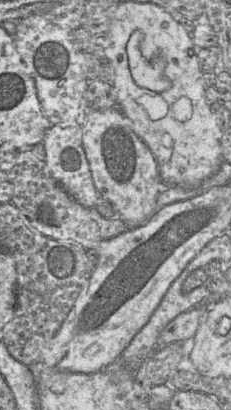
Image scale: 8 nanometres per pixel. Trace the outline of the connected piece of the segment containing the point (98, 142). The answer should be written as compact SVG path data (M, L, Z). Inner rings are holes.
M120 107L87 115L82 124L82 144L99 196L112 204L128 226L136 227L148 221L157 210L157 196L166 184L161 181L154 155L134 132Z

